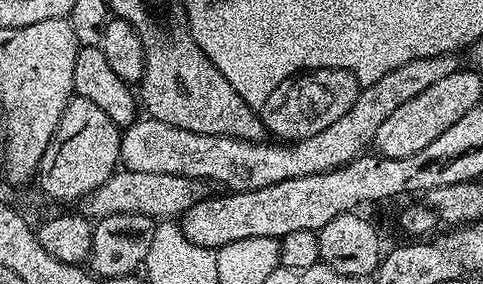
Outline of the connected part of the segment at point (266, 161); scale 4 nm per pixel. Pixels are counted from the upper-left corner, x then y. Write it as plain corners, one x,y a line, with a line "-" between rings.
456,53
430,55
426,59
410,59
410,63
386,71
378,83
361,88
358,99
354,99
354,107
350,107
342,119
330,123
330,127
318,131
318,135
310,135
295,143
268,145
264,141
239,141
233,137
186,131
161,121
138,119
120,134
120,165
130,171
193,177
209,183
217,181
228,191
257,189
302,175
329,173
361,156
367,150
364,148
375,142
378,127
382,127
402,103
414,99
414,95
422,95
426,87
434,87
434,83
446,79
446,75
454,75
462,65
461,58
460,61
458,58

